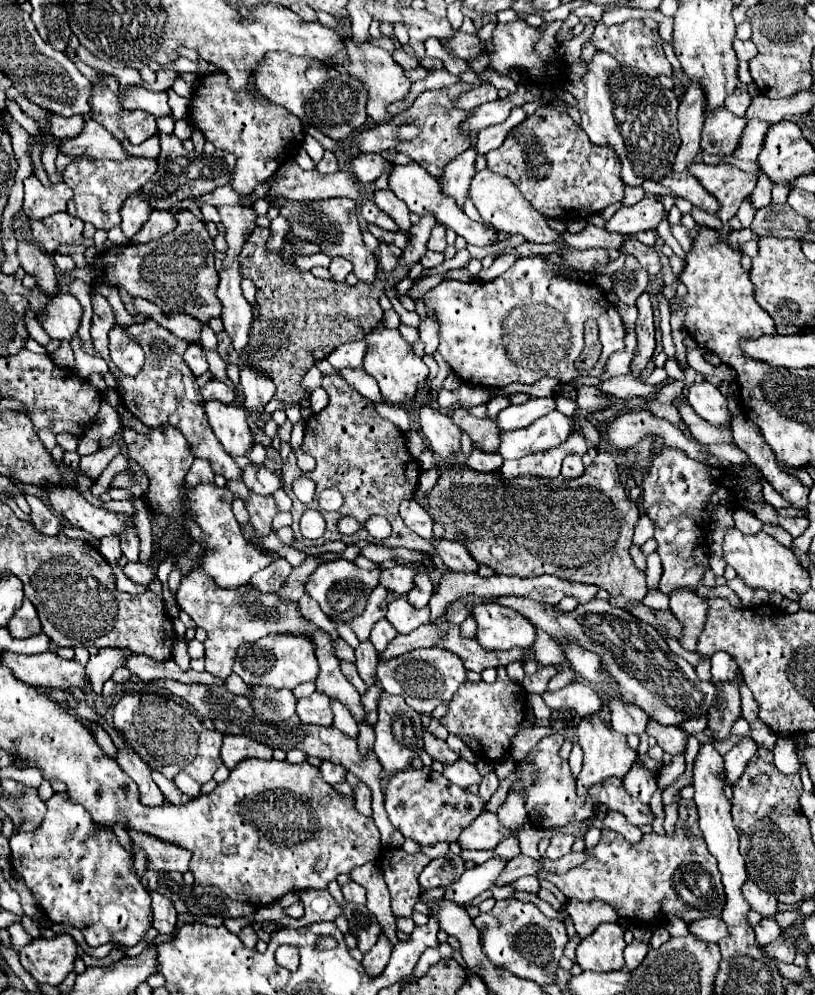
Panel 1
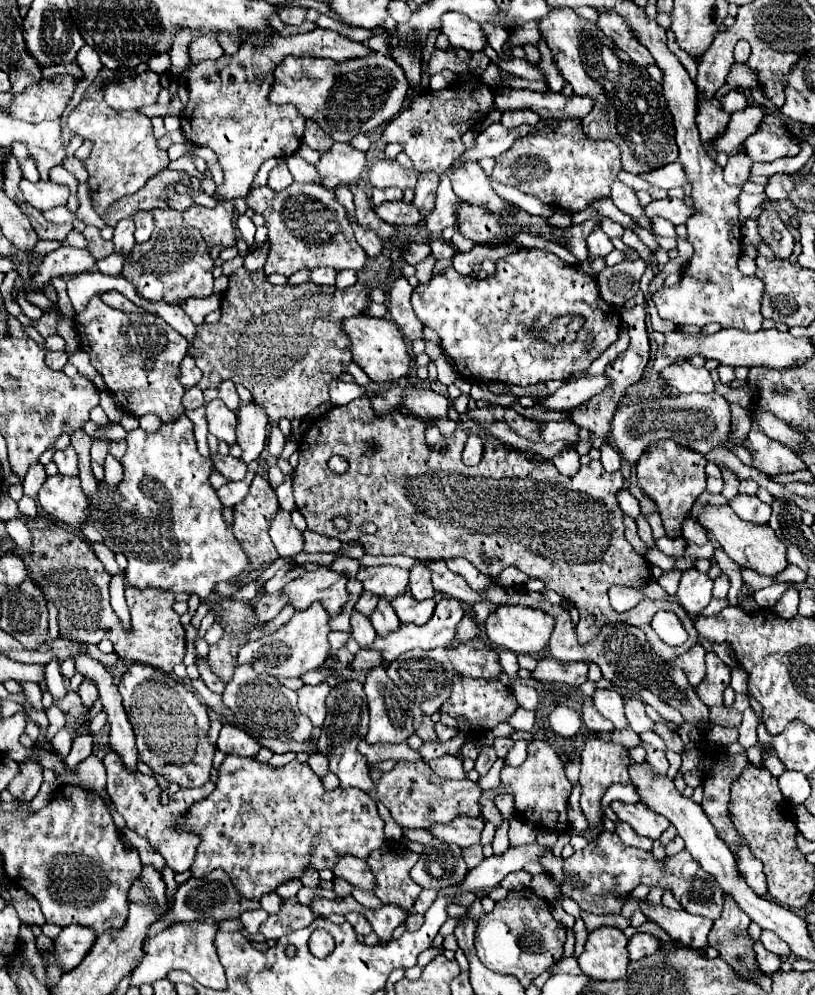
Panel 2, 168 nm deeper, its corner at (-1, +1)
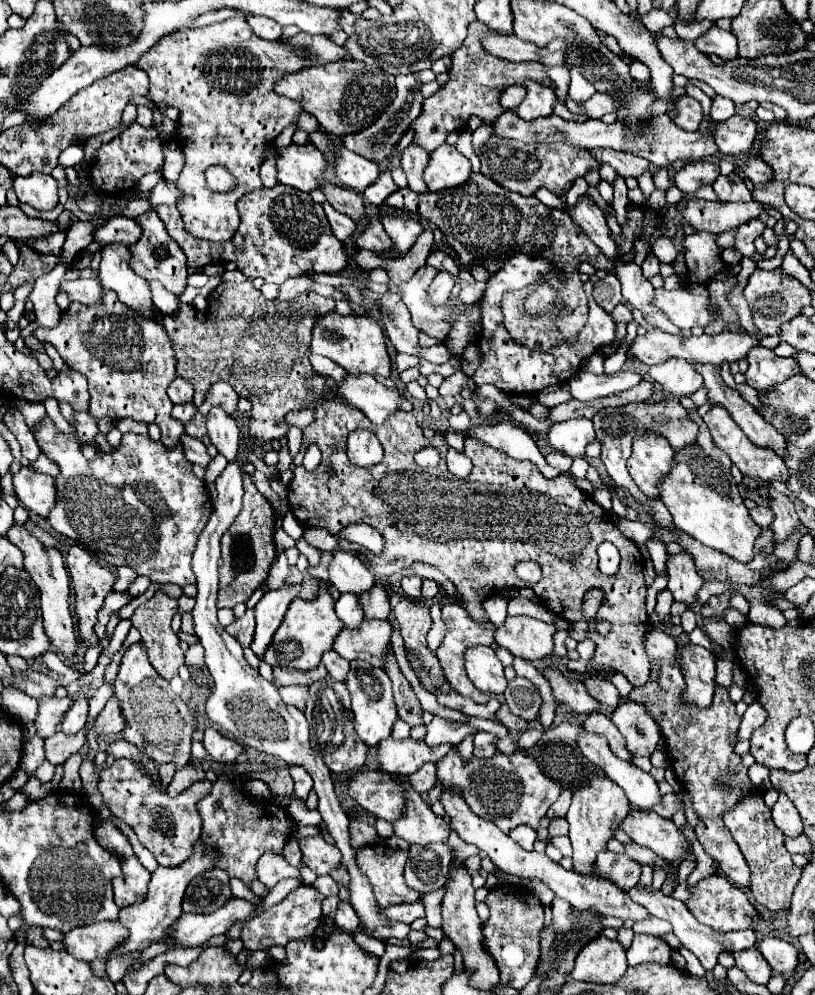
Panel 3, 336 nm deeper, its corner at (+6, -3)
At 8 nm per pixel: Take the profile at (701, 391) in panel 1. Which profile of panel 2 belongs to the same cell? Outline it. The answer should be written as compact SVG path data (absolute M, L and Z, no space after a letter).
M688 359L678 363L678 365L670 365L664 367L660 371L660 377L666 381L666 385L678 389L680 393L714 393L714 381L710 377L710 373L704 367L694 367Z

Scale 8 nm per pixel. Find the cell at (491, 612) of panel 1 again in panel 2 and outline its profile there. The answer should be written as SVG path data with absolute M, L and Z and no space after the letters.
M502 605L496 609L496 613L492 613L486 619L488 641L494 647L504 647L514 653L528 653L528 655L540 653L548 645L552 631L554 631L554 617L550 617L546 611L522 605Z

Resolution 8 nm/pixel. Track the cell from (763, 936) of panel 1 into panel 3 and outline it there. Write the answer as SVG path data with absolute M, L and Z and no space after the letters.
M763 937L759 941L759 951L777 973L791 973L797 967L797 947L783 939Z

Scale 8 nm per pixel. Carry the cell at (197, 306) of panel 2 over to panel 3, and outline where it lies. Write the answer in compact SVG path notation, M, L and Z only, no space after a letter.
M155 281L151 283L151 291L153 291L153 303L155 307L163 313L163 315L175 315L179 311L179 297L169 293L163 285L157 285Z

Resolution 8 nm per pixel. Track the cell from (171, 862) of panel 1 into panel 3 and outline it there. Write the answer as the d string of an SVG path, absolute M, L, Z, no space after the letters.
M117 759L109 769L103 769L99 791L111 813L135 831L141 845L155 855L159 865L177 867L177 863L185 863L185 859L193 855L193 843L197 843L201 835L197 801L211 791L211 781L197 781L175 799L169 799L161 787L153 785L151 777L139 775L139 771L129 759Z

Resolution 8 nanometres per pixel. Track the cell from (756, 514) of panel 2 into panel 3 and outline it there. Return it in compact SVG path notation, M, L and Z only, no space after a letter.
M755 507L755 509L749 509L749 515L751 519L759 525L759 527L769 527L771 521L773 521L773 513L767 509L767 507Z

